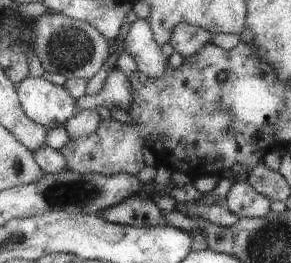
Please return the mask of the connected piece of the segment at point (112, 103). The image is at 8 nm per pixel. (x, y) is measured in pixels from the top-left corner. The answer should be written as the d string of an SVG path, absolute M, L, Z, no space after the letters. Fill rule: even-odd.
M115 65L108 72L108 77L102 90L96 94L81 96L76 102L76 110L94 109L96 106L106 106L106 108L126 108L132 104L132 84L128 73L122 71L118 65Z

